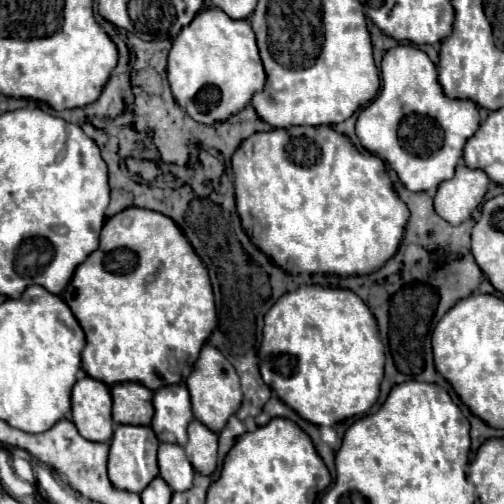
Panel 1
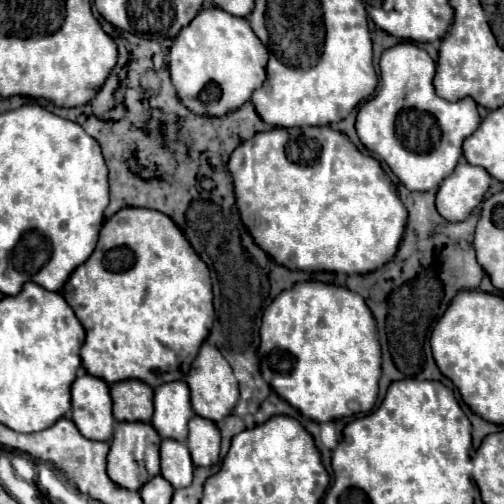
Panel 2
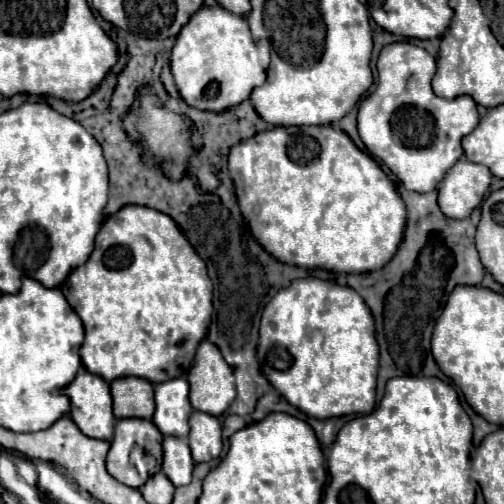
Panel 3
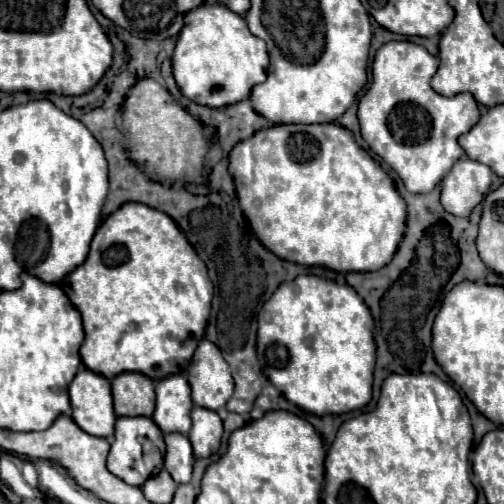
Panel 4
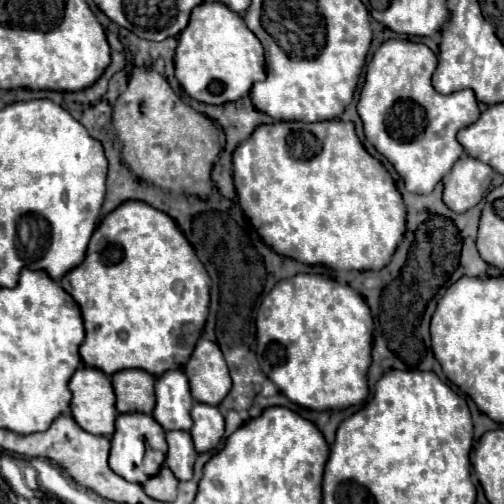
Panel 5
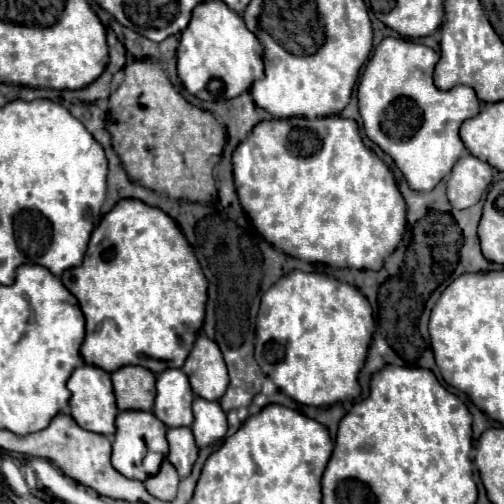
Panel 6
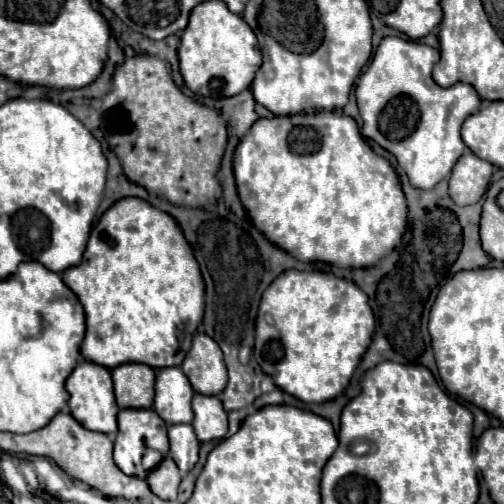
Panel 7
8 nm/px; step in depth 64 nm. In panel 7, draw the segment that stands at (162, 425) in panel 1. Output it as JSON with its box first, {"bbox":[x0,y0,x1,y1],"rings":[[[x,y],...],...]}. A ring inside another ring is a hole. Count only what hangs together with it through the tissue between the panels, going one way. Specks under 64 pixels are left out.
{"bbox":[154,366,194,424],"rings":[[[176,366],[156,370],[156,398],[154,412],[166,424],[190,424],[194,418],[192,412],[192,396],[194,390],[184,376],[184,372]]]}

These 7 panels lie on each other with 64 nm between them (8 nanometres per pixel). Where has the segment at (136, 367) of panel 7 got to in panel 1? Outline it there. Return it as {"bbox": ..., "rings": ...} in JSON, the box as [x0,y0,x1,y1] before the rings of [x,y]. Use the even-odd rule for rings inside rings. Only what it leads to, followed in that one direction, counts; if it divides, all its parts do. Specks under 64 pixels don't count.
{"bbox":[112,382,154,426],"rings":[[[136,382],[114,384],[112,394],[112,418],[118,424],[144,424],[150,426],[154,416],[152,408],[152,390]]]}

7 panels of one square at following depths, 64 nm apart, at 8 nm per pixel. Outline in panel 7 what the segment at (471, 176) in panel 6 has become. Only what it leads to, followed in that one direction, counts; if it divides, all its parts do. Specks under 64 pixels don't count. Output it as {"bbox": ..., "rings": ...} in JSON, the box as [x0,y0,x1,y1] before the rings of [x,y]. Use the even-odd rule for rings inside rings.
{"bbox":[450,152,492,206],"rings":[[[464,152],[450,176],[450,196],[456,204],[468,206],[476,204],[484,192],[488,190],[492,178],[492,164],[474,156],[472,152]]]}

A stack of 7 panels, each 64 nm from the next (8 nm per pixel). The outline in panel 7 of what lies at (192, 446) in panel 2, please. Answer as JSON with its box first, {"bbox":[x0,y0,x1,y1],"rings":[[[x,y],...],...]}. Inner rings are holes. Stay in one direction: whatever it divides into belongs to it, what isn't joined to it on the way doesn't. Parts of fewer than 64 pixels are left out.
{"bbox":[192,394,228,442],"rings":[[[194,394],[192,410],[194,410],[192,428],[194,428],[200,442],[222,440],[226,436],[228,418],[222,408],[222,402],[216,396]]]}

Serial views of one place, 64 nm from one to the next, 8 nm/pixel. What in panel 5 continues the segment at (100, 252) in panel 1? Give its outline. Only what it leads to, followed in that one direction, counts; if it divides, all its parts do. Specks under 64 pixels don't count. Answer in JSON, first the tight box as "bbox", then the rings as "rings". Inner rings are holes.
{"bbox":[60,202,210,376],"rings":[[[124,202],[114,212],[110,212],[100,222],[96,232],[92,234],[84,264],[80,264],[72,272],[64,274],[64,278],[60,280],[60,286],[76,300],[76,304],[78,304],[78,308],[82,312],[86,338],[84,338],[84,342],[80,346],[80,356],[82,356],[84,364],[90,366],[90,368],[102,370],[106,376],[112,376],[112,374],[116,374],[116,372],[120,372],[124,368],[140,368],[140,370],[144,370],[144,372],[148,372],[152,376],[162,376],[164,372],[168,372],[172,368],[180,368],[182,370],[184,364],[188,362],[188,356],[192,354],[192,348],[196,346],[196,342],[198,342],[198,338],[200,338],[200,334],[204,330],[206,316],[208,316],[208,306],[210,306],[210,276],[208,276],[204,264],[200,264],[194,248],[190,246],[190,242],[184,238],[184,234],[180,232],[176,222],[168,214],[148,206],[144,202]]]}

